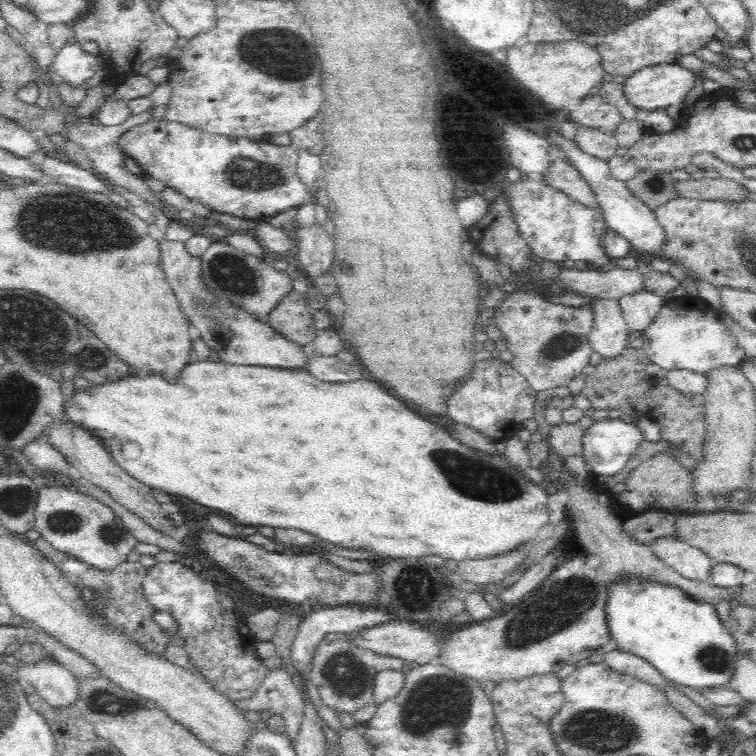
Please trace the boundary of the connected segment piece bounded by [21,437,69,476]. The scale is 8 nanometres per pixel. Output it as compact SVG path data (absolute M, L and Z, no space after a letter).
M43 437L26 444L21 452L40 470L45 470L49 474L65 474L65 476L69 476L69 466L66 459L64 459L64 455L46 442Z

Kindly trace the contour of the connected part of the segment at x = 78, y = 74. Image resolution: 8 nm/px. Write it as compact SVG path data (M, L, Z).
M81 43L61 48L55 56L53 67L62 81L74 88L90 80L98 70L96 55L84 51Z

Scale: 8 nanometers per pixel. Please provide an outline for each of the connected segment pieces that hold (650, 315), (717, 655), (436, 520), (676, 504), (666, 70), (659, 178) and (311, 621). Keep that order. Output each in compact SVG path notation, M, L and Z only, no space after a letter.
M648 291L636 292L620 299L620 308L629 332L642 334L654 321L664 302L664 298Z
M622 577L608 584L606 620L618 650L649 662L670 682L702 690L726 687L738 656L734 637L711 604L694 600L674 585Z
M198 360L183 368L182 376L176 384L166 382L166 378L160 373L150 374L148 378L132 374L116 382L92 385L89 390L76 389L74 396L65 400L63 420L86 428L104 445L120 468L150 488L169 495L184 496L220 514L228 514L234 518L234 522L244 526L296 528L302 532L310 532L312 536L318 536L319 540L335 546L370 552L381 561L441 556L444 560L456 560L459 563L505 555L524 544L532 545L538 532L549 524L546 501L550 494L544 491L542 484L530 482L515 466L504 460L502 452L488 454L468 448L458 439L452 438L444 428L418 418L400 400L392 398L378 384L372 384L372 380L322 382L304 369L247 367L228 364L222 360Z
M658 453L640 463L630 474L626 480L626 490L638 492L642 496L647 506L654 508L664 508L664 510L677 511L684 505L689 505L693 496L693 478L688 473L688 469L682 466L680 461L676 461L674 457L668 453Z
M677 62L673 64L660 64L646 67L635 72L626 79L623 91L628 104L638 110L660 110L671 104L683 103L686 95L695 87L695 72L682 68Z
M639 170L636 176L625 182L628 190L653 211L660 205L674 200L677 180L668 172Z
M348 605L312 611L300 622L300 628L298 628L296 636L294 636L292 646L290 646L290 663L296 668L297 672L301 670L309 676L316 647L327 634L340 633L341 635L347 635L350 632L356 632L356 630L372 628L372 626L378 626L378 624L392 620L397 620L393 616L392 610L390 608L380 609L378 605L374 607Z

